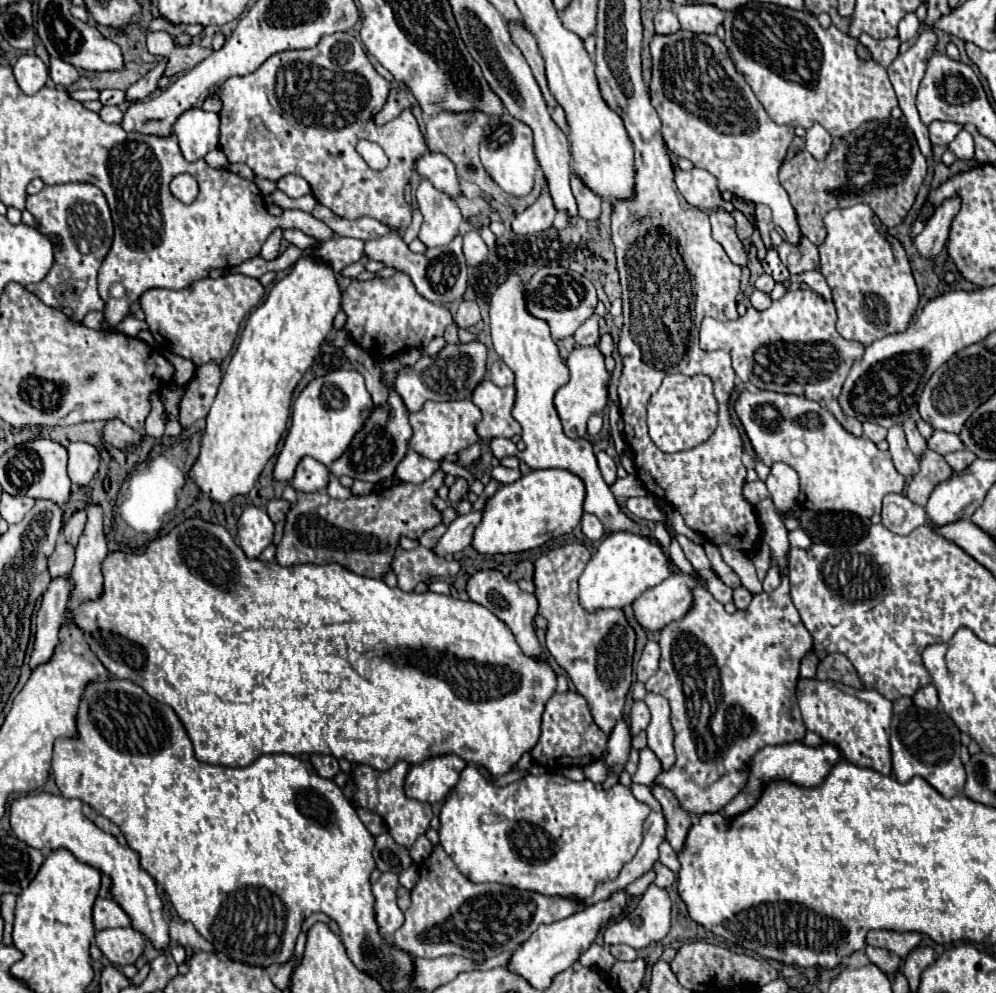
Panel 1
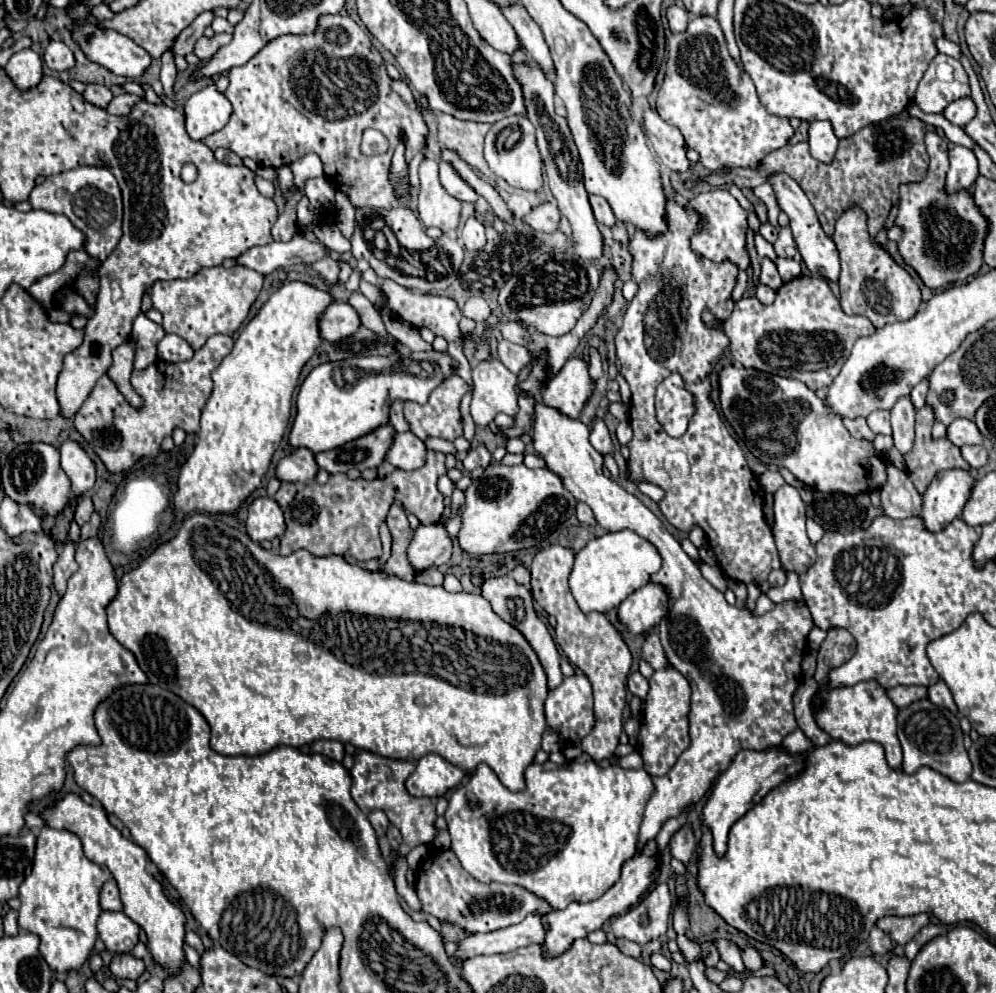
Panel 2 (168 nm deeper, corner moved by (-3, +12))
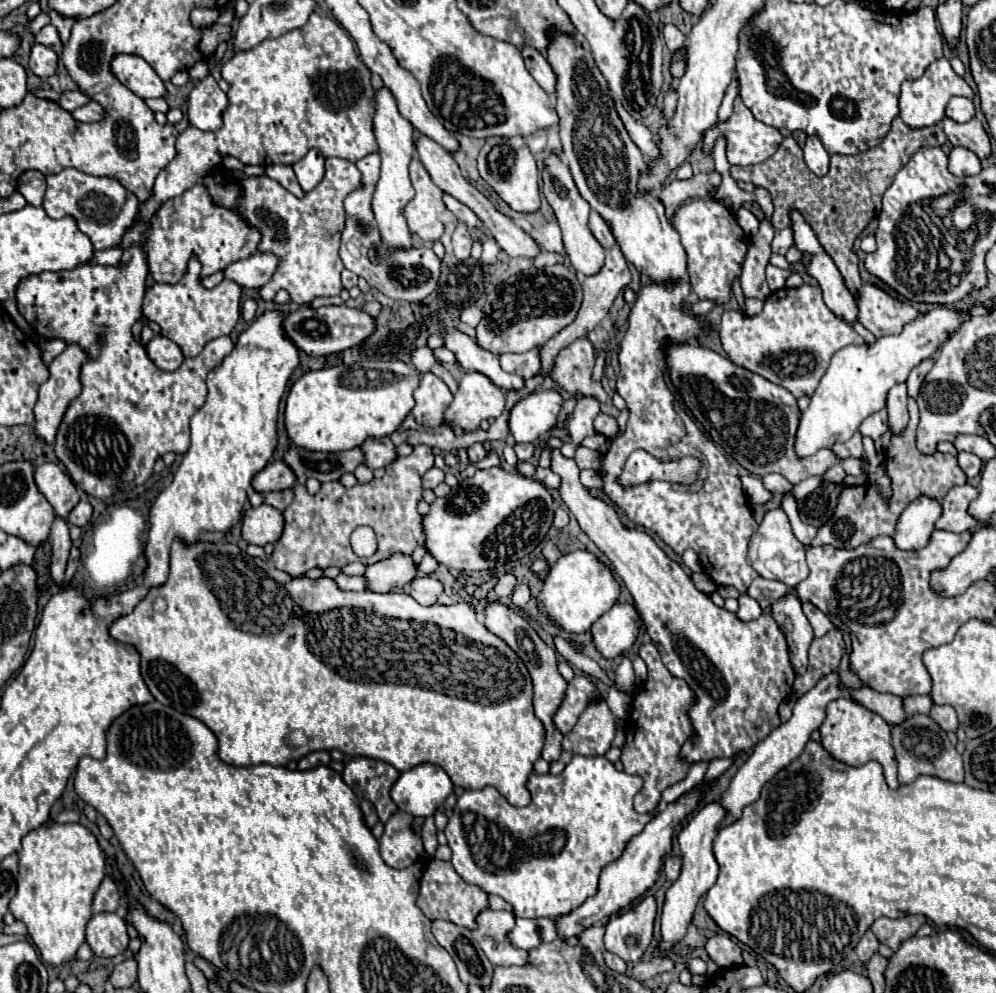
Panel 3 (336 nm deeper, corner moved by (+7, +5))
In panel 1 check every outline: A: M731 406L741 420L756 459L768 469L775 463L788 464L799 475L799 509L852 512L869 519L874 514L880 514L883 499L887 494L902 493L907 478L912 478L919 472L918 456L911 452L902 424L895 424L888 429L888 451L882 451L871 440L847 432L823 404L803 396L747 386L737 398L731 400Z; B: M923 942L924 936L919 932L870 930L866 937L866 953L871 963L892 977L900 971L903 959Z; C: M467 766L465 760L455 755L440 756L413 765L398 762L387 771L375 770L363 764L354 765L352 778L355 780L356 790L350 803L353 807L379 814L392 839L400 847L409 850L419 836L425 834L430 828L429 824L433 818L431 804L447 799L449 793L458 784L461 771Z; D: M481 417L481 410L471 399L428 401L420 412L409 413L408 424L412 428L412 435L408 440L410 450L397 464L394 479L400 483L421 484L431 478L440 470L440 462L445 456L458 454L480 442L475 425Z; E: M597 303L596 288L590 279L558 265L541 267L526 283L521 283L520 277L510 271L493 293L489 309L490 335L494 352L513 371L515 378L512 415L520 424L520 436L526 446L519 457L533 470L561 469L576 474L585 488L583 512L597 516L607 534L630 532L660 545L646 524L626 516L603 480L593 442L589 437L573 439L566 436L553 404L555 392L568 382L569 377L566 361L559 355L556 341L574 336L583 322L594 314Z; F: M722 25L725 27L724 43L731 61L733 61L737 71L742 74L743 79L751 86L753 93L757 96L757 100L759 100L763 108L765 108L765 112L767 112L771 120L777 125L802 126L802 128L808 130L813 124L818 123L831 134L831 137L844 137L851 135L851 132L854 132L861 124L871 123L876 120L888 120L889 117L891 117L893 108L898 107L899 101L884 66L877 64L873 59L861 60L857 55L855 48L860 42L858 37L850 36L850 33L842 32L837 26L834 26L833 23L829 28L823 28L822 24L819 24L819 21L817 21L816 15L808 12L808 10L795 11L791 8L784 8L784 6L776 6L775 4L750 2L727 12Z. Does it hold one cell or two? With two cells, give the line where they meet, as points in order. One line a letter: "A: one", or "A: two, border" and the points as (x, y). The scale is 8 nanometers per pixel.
A: two, border (888, 450), (894, 467), (906, 478)
B: two, border (866, 945), (883, 947), (902, 959)
C: two, border (410, 765), (403, 783), (404, 793), (409, 798), (426, 801), (430, 804)
D: two, border (410, 449), (425, 456), (439, 463)
E: two, border (524, 283), (525, 308), (536, 318), (544, 321), (555, 341)
F: one

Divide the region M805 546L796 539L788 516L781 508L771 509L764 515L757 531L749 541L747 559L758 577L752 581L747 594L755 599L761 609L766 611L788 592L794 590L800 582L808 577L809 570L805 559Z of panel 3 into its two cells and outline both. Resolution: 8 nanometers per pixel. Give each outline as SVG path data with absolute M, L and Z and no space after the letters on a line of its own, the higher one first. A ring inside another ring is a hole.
M774 508L764 515L757 531L752 535L747 559L760 577L780 581L794 590L809 574L806 551L805 546L796 539L786 513L781 508Z
M758 576L748 587L747 594L758 602L762 610L766 611L767 608L771 608L772 604L778 602L791 591L793 589L780 581Z

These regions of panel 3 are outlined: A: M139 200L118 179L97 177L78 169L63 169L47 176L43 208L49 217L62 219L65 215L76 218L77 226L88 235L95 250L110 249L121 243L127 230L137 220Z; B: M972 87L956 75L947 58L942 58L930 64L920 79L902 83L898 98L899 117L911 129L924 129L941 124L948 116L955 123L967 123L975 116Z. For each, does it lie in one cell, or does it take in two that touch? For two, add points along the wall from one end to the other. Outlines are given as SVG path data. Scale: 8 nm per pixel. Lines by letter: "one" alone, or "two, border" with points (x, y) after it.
A: one
B: two, border (971, 98), (954, 95), (947, 102), (944, 110), (945, 115)

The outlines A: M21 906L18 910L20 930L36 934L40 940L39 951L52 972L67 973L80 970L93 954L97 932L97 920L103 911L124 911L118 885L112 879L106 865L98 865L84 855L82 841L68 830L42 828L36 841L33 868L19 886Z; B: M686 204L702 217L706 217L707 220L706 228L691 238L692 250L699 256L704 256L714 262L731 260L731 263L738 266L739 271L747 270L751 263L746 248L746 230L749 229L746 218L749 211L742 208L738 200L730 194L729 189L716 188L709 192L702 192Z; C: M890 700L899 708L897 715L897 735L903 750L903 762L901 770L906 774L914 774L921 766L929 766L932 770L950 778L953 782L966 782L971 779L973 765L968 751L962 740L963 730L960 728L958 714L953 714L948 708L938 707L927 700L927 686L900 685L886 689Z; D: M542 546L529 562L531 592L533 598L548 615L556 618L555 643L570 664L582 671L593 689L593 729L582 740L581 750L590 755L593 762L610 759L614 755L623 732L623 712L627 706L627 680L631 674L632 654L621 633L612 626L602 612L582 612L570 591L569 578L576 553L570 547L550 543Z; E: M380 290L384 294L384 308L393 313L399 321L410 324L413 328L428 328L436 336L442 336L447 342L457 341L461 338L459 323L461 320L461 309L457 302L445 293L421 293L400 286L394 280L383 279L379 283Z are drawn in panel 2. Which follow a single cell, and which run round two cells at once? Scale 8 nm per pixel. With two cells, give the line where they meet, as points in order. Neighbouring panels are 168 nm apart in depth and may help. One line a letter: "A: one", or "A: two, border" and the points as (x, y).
A: two, border (111, 878), (101, 886), (98, 894), (99, 906), (103, 910)
B: one
C: two, border (926, 698), (913, 701), (899, 709)
D: one
E: one

